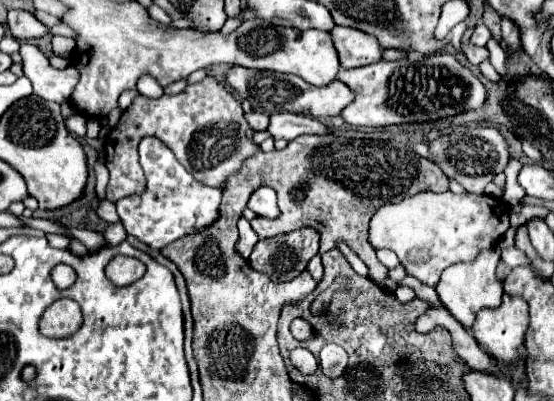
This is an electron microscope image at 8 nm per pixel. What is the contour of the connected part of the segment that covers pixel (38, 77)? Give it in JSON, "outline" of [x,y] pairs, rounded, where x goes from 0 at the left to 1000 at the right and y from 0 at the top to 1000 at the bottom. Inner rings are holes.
{"outline":[[[40,107],[32,132],[40,142],[40,177],[58,202],[65,237],[101,257],[125,252],[143,197],[134,160],[112,175],[94,172],[87,142],[58,107]]]}

